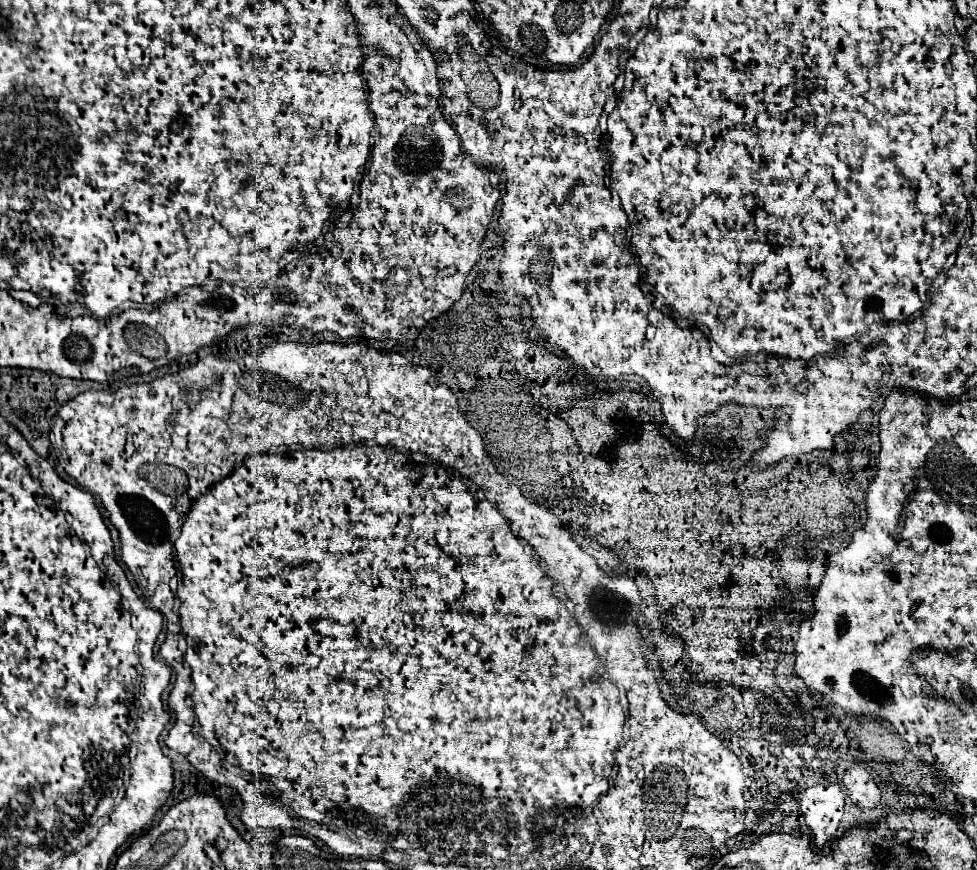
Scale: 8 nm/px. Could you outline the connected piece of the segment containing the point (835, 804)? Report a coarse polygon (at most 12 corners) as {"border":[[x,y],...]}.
{"border":[[818,784],[800,808],[818,850],[836,838],[846,792]]}

